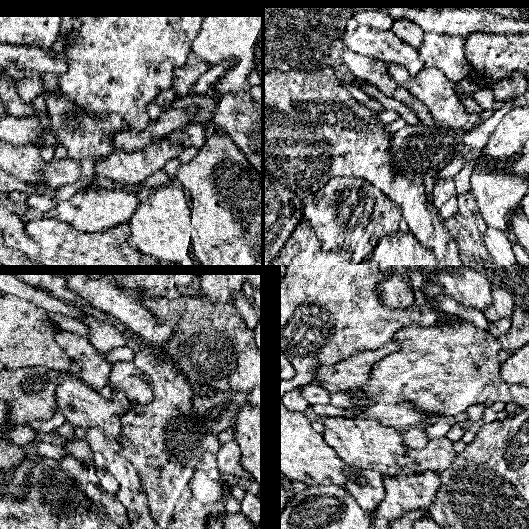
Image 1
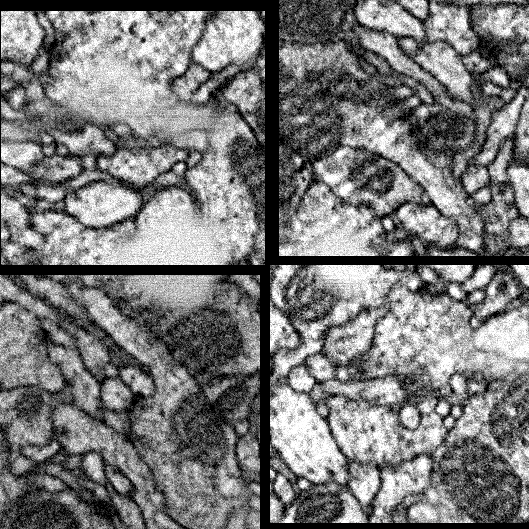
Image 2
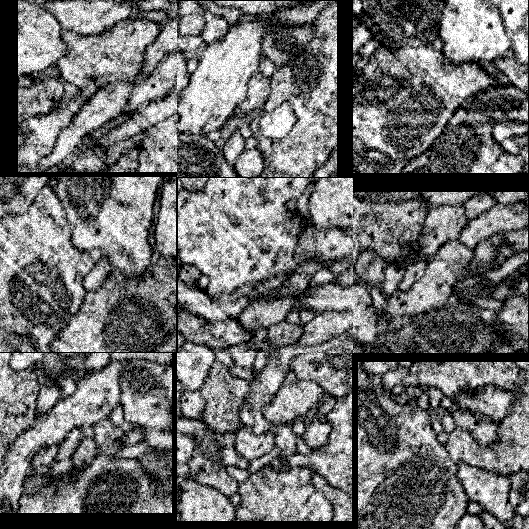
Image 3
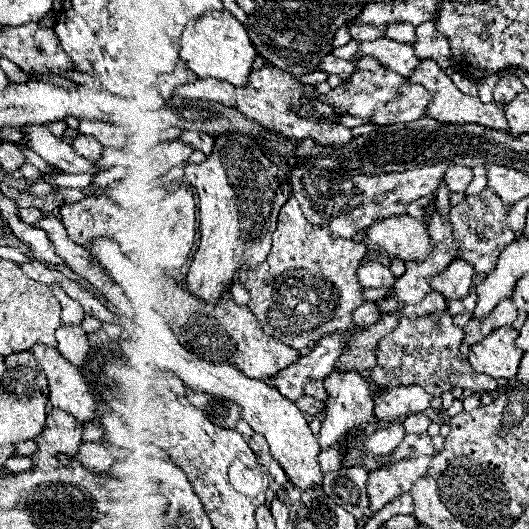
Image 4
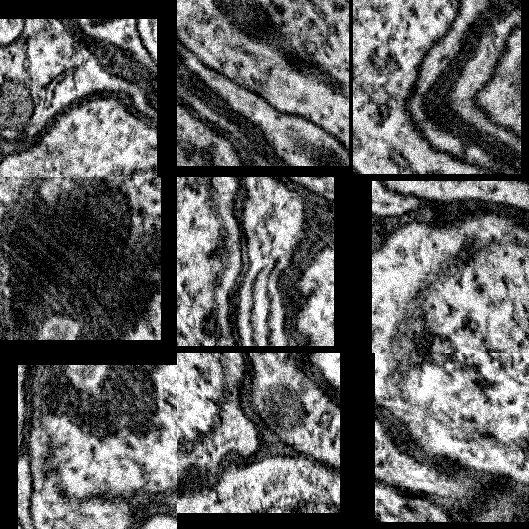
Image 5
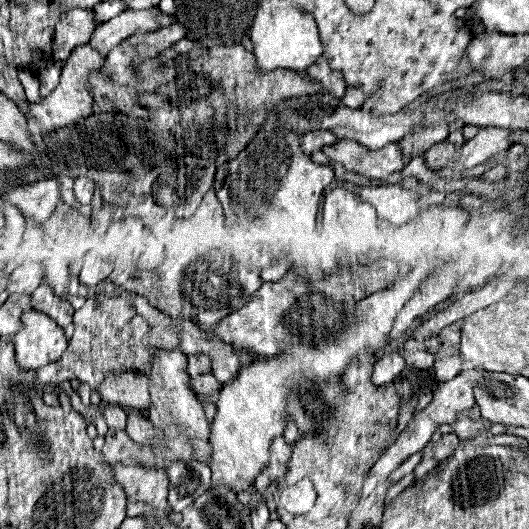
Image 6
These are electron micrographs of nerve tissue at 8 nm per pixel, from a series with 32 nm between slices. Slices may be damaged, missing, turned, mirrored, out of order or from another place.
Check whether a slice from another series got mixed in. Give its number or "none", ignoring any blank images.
5

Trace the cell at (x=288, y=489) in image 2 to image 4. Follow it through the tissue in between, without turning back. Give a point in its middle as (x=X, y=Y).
(x=280, y=513)

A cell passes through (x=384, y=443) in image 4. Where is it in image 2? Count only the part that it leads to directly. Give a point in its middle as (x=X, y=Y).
(x=410, y=418)

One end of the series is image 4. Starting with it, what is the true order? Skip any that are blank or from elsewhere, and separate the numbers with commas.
4, 6, 3, 1, 2

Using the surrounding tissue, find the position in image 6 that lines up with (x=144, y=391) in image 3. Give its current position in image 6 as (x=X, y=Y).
(x=496, y=395)

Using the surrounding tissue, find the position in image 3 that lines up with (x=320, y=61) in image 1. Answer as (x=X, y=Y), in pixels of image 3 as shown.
(x=385, y=39)

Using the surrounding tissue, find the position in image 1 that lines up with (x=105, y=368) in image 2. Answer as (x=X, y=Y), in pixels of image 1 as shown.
(x=118, y=352)

